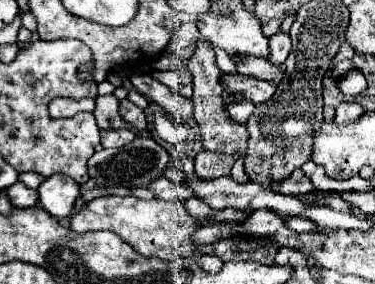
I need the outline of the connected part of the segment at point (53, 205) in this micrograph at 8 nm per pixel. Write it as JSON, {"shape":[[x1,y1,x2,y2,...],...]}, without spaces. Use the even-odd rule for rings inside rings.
{"shape":[[51,175,37,189,39,205,53,217,69,217,79,197,79,185,67,175]]}

